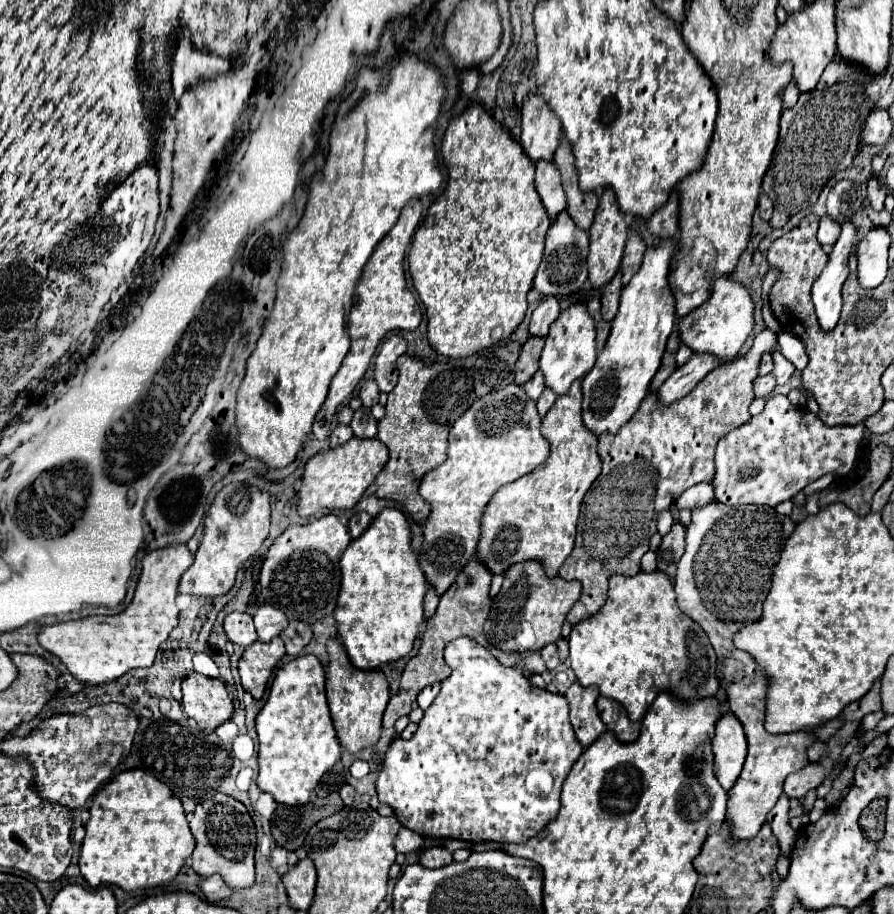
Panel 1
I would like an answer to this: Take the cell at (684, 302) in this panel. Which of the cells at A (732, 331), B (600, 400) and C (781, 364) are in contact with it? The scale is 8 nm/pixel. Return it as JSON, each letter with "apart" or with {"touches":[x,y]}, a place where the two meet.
{"A":{"touches":[698,306]},"B":{"touches":[674,304]},"C":"apart"}

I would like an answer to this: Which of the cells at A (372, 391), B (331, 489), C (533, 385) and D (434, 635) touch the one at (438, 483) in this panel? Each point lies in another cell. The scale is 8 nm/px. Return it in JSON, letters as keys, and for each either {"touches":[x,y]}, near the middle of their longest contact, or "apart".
{"A":"apart","B":"apart","C":{"touches":[528,394]},"D":{"touches":[457,575]}}

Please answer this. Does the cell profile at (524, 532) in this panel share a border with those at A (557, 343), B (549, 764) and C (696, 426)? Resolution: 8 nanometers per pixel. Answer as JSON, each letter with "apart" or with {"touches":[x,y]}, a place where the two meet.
{"A":{"touches":[569,387]},"B":"apart","C":{"touches":[582,502]}}

